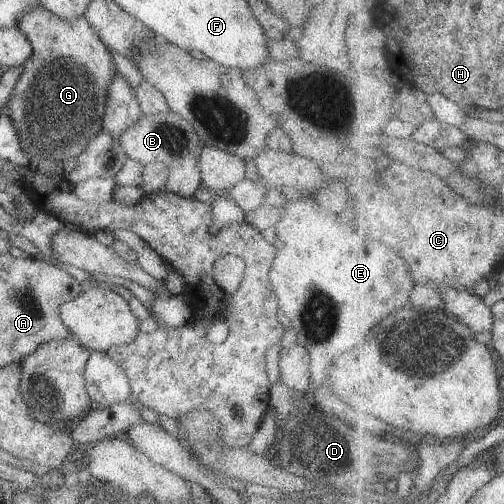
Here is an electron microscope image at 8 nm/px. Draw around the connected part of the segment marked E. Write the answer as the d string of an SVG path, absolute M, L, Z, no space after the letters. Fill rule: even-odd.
M301 195L299 198L285 200L282 204L283 212L274 224L275 240L273 242L273 248L275 248L275 256L271 260L271 266L268 272L269 288L275 294L277 299L277 306L281 318L285 318L291 328L296 332L296 343L299 346L303 346L307 350L310 358L310 378L318 386L318 393L320 396L326 390L327 380L327 366L341 354L341 352L347 352L351 350L351 346L355 344L367 344L367 338L369 338L369 332L379 324L383 322L389 314L393 314L395 310L403 308L407 302L409 302L409 296L411 296L411 290L413 290L413 284L415 283L414 276L411 276L410 268L407 262L403 258L399 258L391 248L387 248L385 244L381 242L375 242L375 240L369 240L363 232L363 236L357 236L357 232L351 232L339 218L337 218L337 238L335 238L335 244L333 244L333 216L329 216L329 205L324 198L318 198L310 195Z

